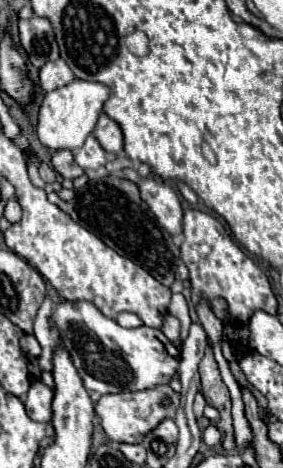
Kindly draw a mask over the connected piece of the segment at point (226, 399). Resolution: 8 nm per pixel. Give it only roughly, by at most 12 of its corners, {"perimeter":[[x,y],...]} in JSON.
{"perimeter":[[212,347],[200,361],[202,395],[220,411],[226,451],[236,447],[230,395]]}

